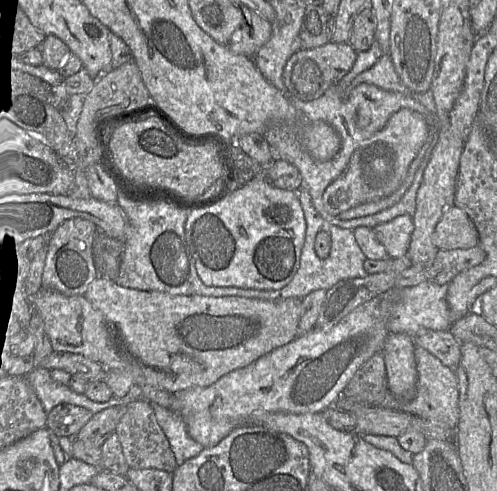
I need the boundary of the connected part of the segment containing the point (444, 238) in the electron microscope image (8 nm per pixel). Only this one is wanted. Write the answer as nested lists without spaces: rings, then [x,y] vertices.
[[[451,204],[438,221],[432,241],[440,250],[468,249],[479,245],[479,235],[469,216]]]

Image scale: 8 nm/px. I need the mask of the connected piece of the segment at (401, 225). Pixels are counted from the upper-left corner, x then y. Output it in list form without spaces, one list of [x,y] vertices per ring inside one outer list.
[[[400,215],[373,227],[377,240],[385,247],[391,259],[407,254],[413,229],[413,218],[409,215]]]

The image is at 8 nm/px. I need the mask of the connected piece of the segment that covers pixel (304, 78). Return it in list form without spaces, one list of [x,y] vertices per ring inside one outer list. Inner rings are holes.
[[[328,42],[317,48],[297,51],[288,59],[283,70],[283,82],[288,95],[302,101],[319,98],[351,70],[356,57],[357,52],[349,43]]]

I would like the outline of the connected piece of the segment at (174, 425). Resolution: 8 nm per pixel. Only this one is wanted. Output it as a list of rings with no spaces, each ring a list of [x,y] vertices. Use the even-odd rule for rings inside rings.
[[[157,404],[153,407],[178,465],[197,456],[203,450],[204,447],[190,437],[185,422],[177,412]]]

